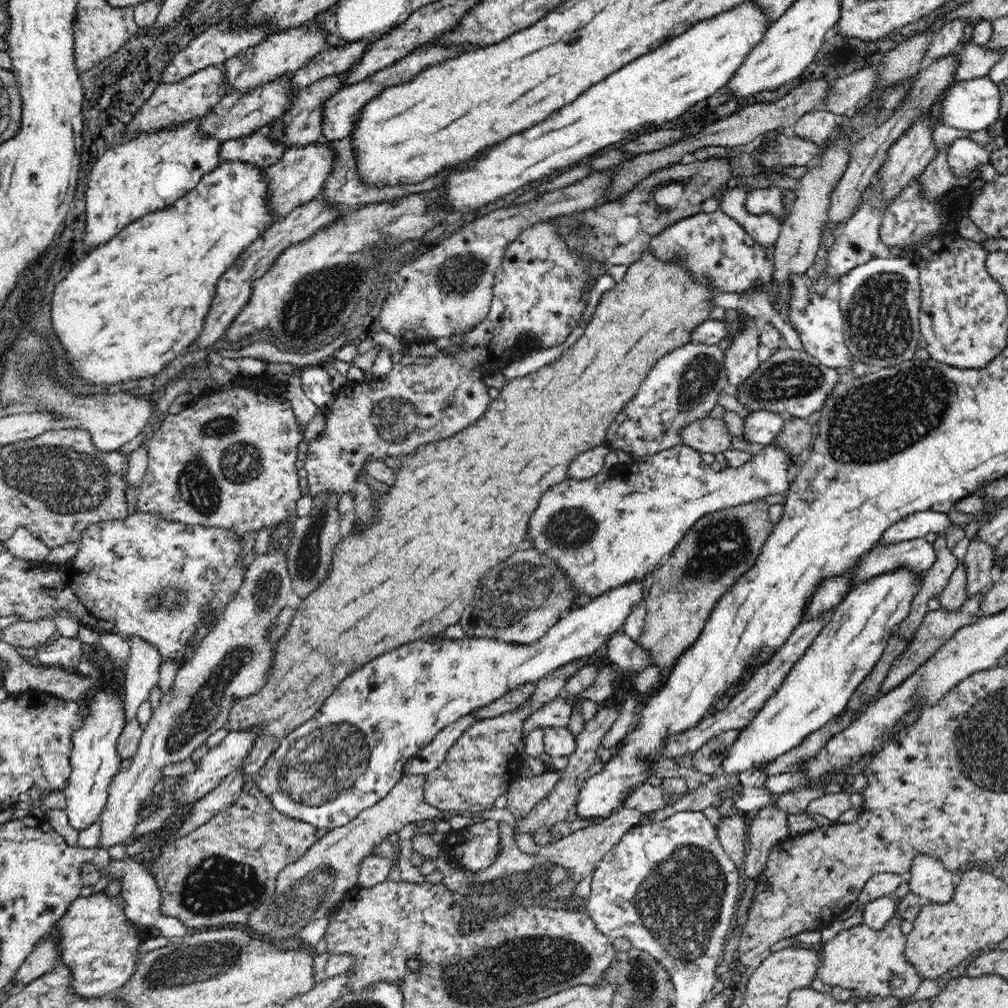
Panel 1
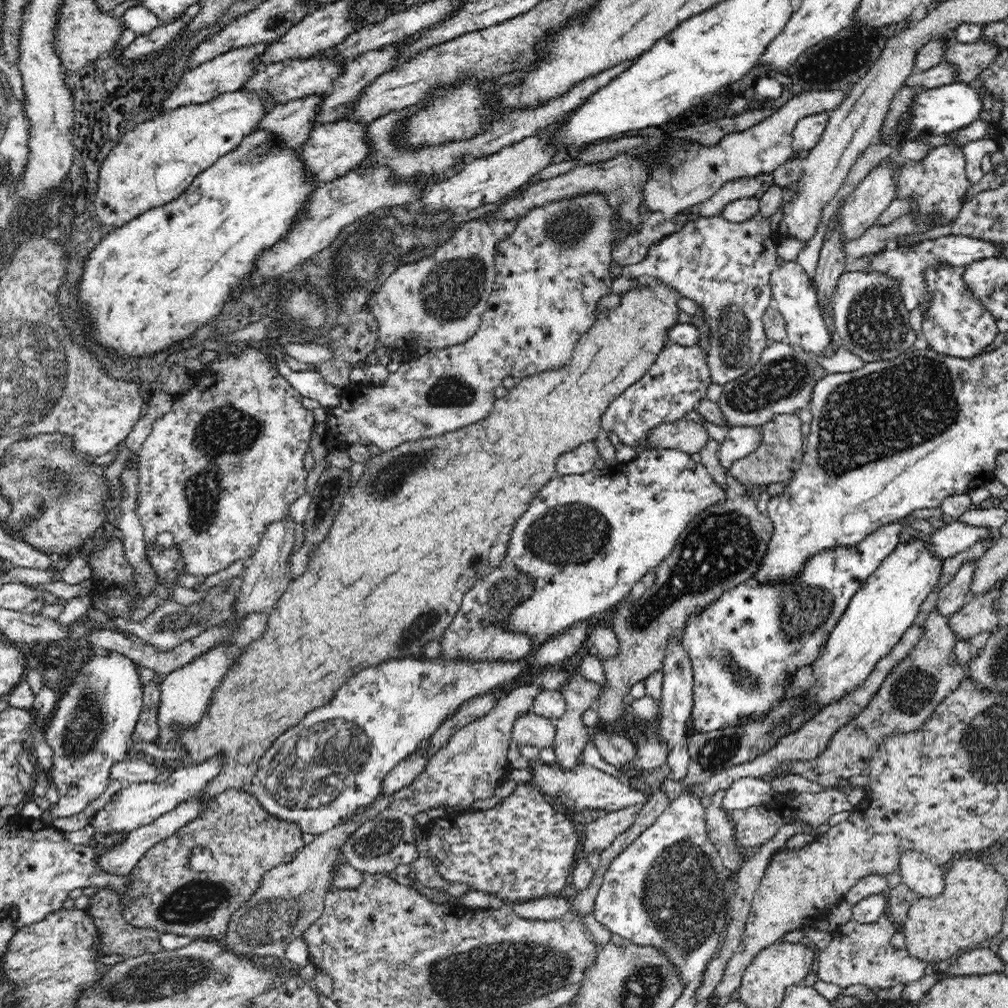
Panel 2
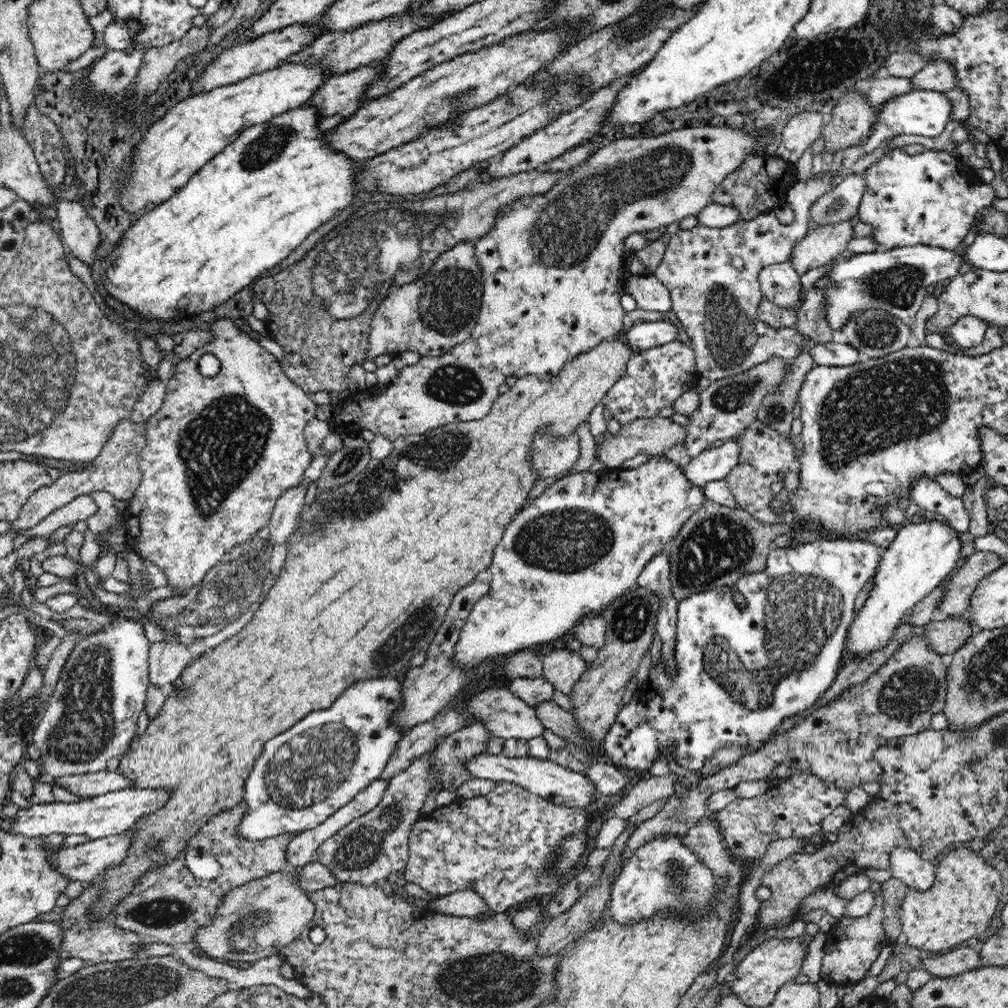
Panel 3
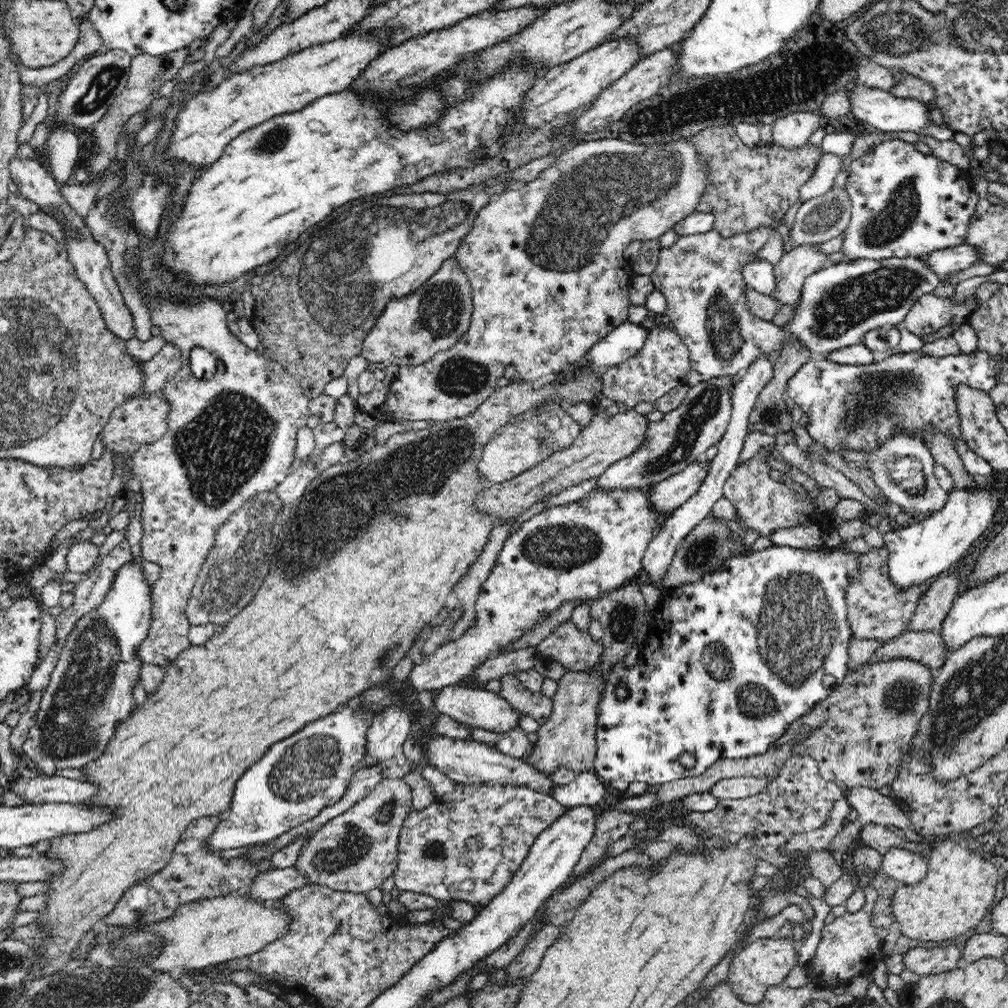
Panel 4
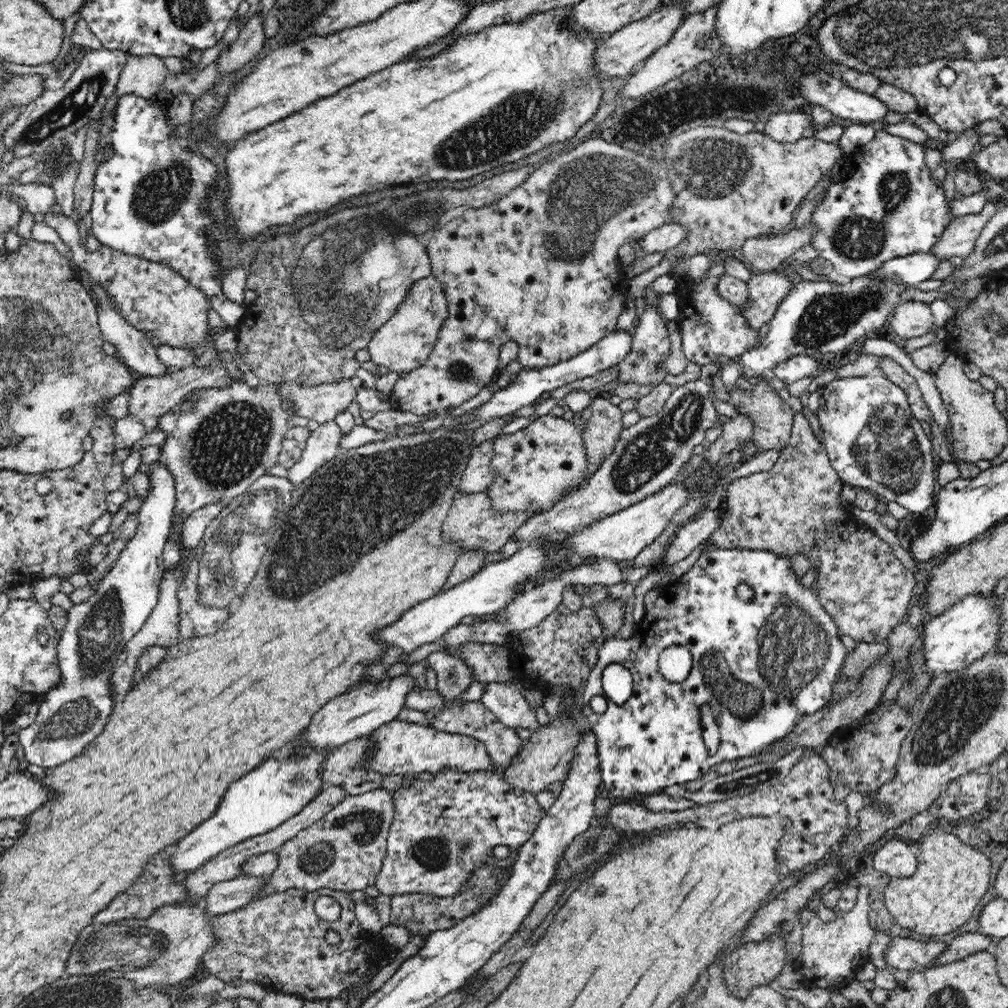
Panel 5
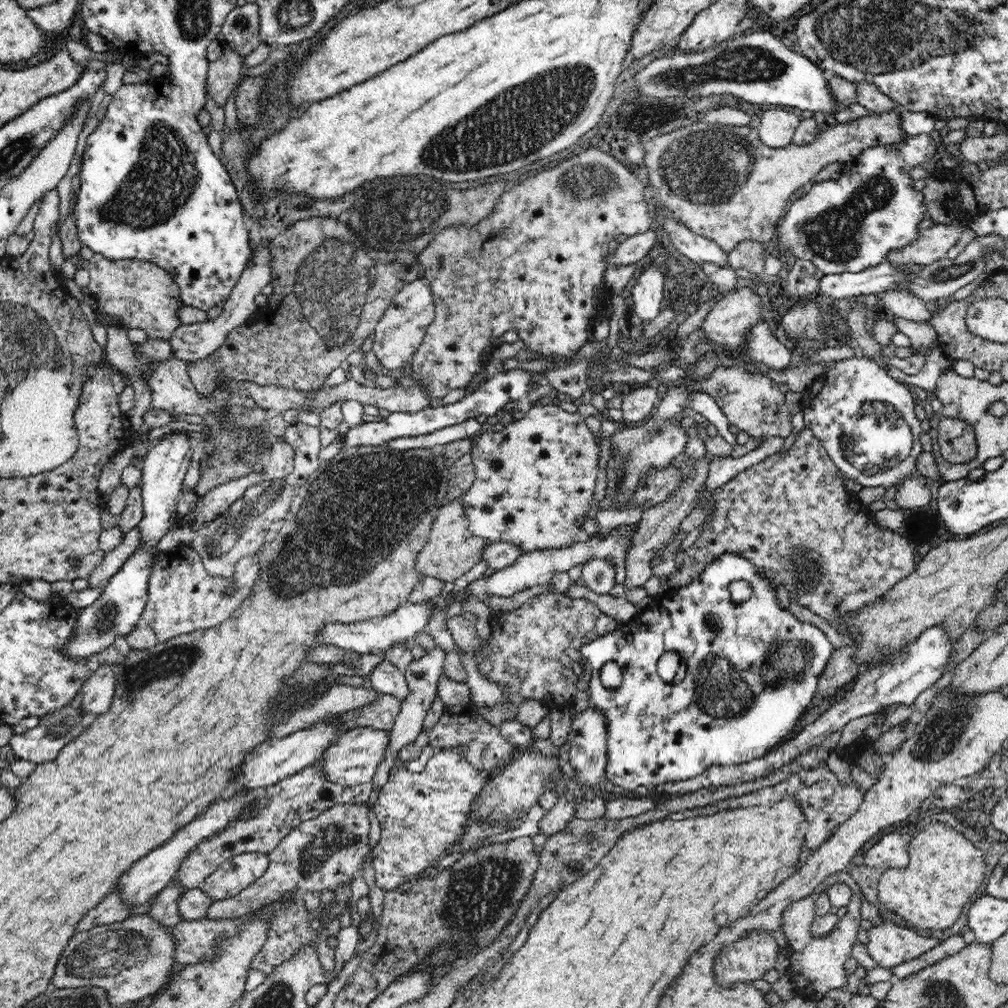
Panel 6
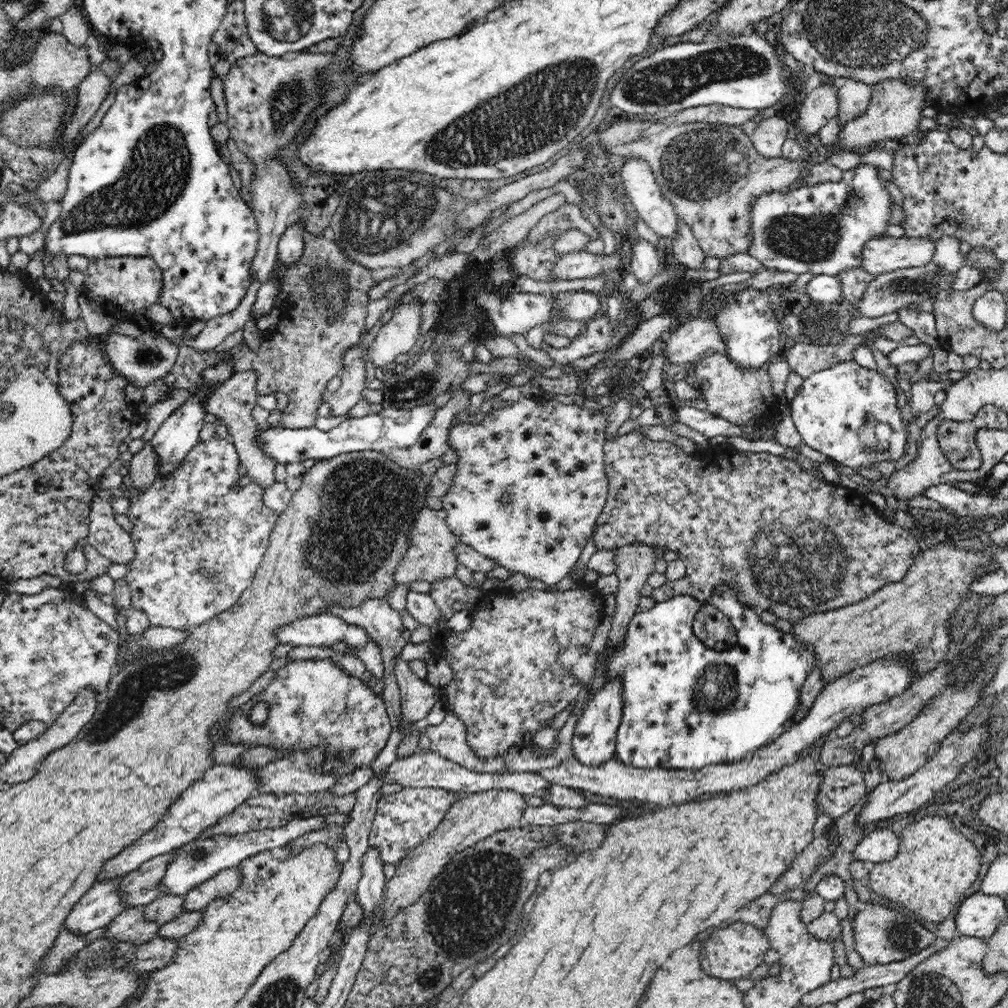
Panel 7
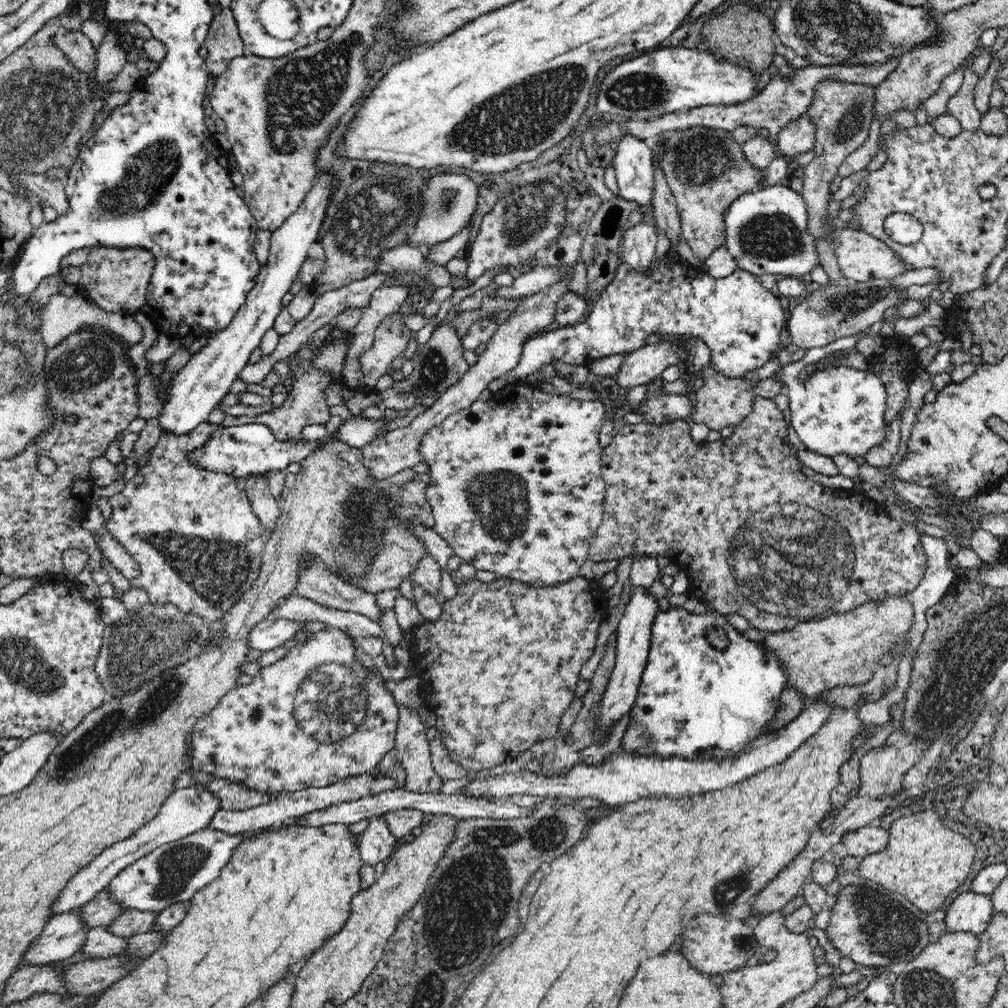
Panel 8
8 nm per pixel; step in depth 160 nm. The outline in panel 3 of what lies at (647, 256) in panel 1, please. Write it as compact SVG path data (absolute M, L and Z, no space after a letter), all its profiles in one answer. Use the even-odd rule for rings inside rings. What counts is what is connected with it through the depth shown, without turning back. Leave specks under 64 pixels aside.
M622 330L618 335L600 342L595 348L578 354L575 360L569 361L558 376L551 380L544 381L533 375L524 376L510 387L509 392L500 395L492 405L490 412L484 419L468 422L453 422L443 427L438 427L426 434L416 436L400 436L393 442L393 450L384 458L370 459L366 468L359 472L351 481L347 481L341 486L334 486L329 491L316 494L315 501L311 509L302 512L299 516L299 524L296 532L287 542L287 557L284 567L279 572L276 584L272 586L268 595L264 598L260 609L256 612L251 622L248 622L243 629L225 640L217 647L206 650L194 662L190 662L181 675L175 680L175 686L183 688L183 695L176 695L174 691L167 690L167 697L160 711L158 718L149 723L145 735L141 739L134 738L134 751L128 751L124 754L117 771L136 782L136 787L140 789L170 789L170 799L168 804L152 815L136 822L129 832L132 836L132 848L127 857L116 866L108 869L102 878L98 879L103 884L103 895L101 899L93 906L94 917L102 919L107 916L115 905L132 890L136 881L152 866L170 862L172 858L183 855L187 843L193 836L218 812L222 809L235 808L243 805L244 788L246 780L250 776L250 771L258 756L262 752L264 745L272 737L278 736L281 732L286 732L292 728L293 724L300 722L310 712L330 708L332 703L346 690L350 684L366 678L380 678L380 676L390 676L403 672L409 668L409 660L432 642L436 631L443 625L447 610L452 604L453 596L464 586L470 585L482 572L491 565L494 549L498 546L501 538L504 536L506 527L511 520L526 506L527 498L536 481L544 479L544 476L533 470L531 456L534 452L534 438L547 434L553 440L564 440L572 434L576 434L576 429L588 423L590 413L598 403L608 394L612 385L618 380L622 380L627 374L628 362L634 358L634 355L640 354L642 350L628 345L626 341L628 330ZM334 514L350 514L352 518L360 520L348 520L348 516L340 516L340 520L328 520L328 516Z

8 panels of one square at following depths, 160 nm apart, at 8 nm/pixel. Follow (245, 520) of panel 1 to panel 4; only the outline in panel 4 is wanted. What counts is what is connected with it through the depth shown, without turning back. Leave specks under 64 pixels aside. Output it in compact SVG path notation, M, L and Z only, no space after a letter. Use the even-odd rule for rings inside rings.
M146 292L141 293L145 299L144 302L148 305L150 311L152 311L152 324L159 326L162 329L161 336L164 337L166 343L171 343L178 347L181 351L181 370L165 384L160 395L162 399L170 405L168 410L168 418L166 425L168 425L167 432L157 442L151 443L150 445L142 446L138 451L132 454L133 468L132 471L135 473L137 480L141 484L141 513L140 523L142 528L141 537L141 557L142 560L155 562L160 565L160 579L158 584L151 588L150 599L152 599L152 608L150 608L152 620L150 620L150 628L148 636L142 641L139 650L139 657L143 664L154 664L162 669L164 672L174 662L174 659L184 649L187 649L191 642L189 641L189 624L186 619L186 606L188 599L191 596L192 589L201 566L205 561L205 558L210 554L213 544L215 543L215 536L220 525L223 525L226 521L230 522L229 518L233 512L241 509L245 506L246 502L254 498L258 494L262 494L268 491L274 491L275 488L294 470L294 462L297 460L295 455L296 448L298 448L298 430L302 430L307 426L307 420L311 415L309 411L309 398L303 393L301 384L296 381L296 378L290 375L288 370L284 369L278 361L266 356L256 349L250 349L246 344L242 343L240 336L235 336L230 330L227 323L227 313L224 312L223 306L217 300L211 299L210 297L204 298L202 301L191 301L191 302L180 302L180 300L162 300L160 298L154 298L148 296ZM194 348L204 348L209 350L216 358L216 376L212 380L197 380L191 372L189 364L189 356L191 350Z

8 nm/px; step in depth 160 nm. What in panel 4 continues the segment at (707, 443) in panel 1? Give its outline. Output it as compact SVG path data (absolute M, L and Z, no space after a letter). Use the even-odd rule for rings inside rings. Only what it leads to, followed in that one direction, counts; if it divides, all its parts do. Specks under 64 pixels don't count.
M596 409L591 423L581 430L580 436L570 448L564 448L562 452L551 454L546 460L510 480L490 484L476 497L475 506L495 516L497 522L500 520L506 522L508 518L516 518L518 514L522 514L524 510L540 502L544 496L556 494L568 486L600 476L617 460L622 460L640 448L644 448L648 442L650 423L651 421L646 416L634 409L620 410L613 417L606 417L602 410Z

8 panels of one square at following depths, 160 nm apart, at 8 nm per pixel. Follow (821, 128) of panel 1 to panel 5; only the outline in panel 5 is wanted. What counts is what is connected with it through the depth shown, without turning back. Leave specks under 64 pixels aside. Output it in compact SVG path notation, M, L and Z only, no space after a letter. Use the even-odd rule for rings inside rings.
M780 112L769 117L763 134L773 138L776 142L793 143L803 137L806 129L812 129L811 117L807 113Z

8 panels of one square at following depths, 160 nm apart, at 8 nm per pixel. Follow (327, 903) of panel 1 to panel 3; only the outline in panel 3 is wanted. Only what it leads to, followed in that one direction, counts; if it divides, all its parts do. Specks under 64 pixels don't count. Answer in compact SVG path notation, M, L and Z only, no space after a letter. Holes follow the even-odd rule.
M290 866L289 869L272 872L268 876L262 876L262 878L251 880L238 888L232 889L220 903L213 923L198 929L195 940L191 945L201 954L223 961L254 962L279 953L281 948L292 942L304 930L304 927L313 920L314 914L316 914L315 905L309 897L309 890L300 884L300 870L301 867Z

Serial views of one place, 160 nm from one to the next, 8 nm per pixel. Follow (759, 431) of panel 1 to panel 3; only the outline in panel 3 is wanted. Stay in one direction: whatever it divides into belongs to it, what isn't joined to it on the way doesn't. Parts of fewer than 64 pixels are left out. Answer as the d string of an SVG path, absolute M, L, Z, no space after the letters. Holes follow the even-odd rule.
M730 438L719 448L707 449L684 467L686 478L696 486L710 480L722 480L739 463L741 438Z

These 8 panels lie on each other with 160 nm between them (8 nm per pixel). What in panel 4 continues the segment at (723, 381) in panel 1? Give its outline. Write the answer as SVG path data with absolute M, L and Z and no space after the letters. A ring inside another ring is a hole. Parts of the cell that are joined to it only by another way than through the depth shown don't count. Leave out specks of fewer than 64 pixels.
M651 329L646 344L632 359L605 370L602 396L610 398L624 411L634 409L640 402L654 403L676 387L686 385L691 364L690 351L674 330Z

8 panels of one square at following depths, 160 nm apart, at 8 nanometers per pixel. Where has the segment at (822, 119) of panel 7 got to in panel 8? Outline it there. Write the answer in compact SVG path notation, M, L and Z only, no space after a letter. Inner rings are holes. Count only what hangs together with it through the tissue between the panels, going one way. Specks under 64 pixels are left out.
M806 110L784 125L774 143L783 156L792 158L792 156L812 150L815 142L816 123Z

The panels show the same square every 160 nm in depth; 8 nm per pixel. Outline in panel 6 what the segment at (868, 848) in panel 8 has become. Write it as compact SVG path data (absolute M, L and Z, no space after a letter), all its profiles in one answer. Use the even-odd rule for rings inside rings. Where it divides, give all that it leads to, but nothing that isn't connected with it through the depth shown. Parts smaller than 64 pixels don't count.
M898 833L882 835L882 838L866 852L863 864L883 871L890 868L904 870L910 866L908 842L909 838Z

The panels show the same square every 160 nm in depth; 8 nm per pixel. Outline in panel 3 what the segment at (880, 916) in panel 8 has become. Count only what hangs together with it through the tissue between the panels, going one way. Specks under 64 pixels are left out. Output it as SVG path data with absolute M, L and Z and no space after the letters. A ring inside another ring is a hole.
M954 948L953 952L939 958L924 960L924 968L933 978L951 977L964 971L982 967L980 953L972 948Z

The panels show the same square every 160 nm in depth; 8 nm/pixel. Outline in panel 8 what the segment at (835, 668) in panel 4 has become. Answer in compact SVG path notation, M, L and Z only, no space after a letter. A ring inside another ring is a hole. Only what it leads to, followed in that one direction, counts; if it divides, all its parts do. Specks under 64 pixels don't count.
M670 605L666 610L658 610L654 614L654 622L652 622L652 636L650 636L650 650L648 652L648 662L646 662L646 668L640 676L640 686L638 686L638 692L636 694L634 706L630 710L629 722L626 730L624 731L621 746L619 750L626 751L631 755L636 754L642 757L662 757L662 759L680 757L680 759L686 759L690 761L701 761L710 759L719 759L737 755L742 752L749 744L752 744L759 736L765 735L771 732L767 726L771 723L771 720L777 715L779 709L779 698L781 692L786 690L787 674L785 674L785 668L781 664L781 660L777 658L775 652L767 650L763 646L763 642L756 642L751 638L748 638L742 631L735 629L734 626L728 623L726 614L718 612L713 607L709 607L704 613L692 613L686 610L683 606ZM717 624L726 631L729 645L724 649L718 649L708 643L708 639L704 637L706 634L706 628Z

